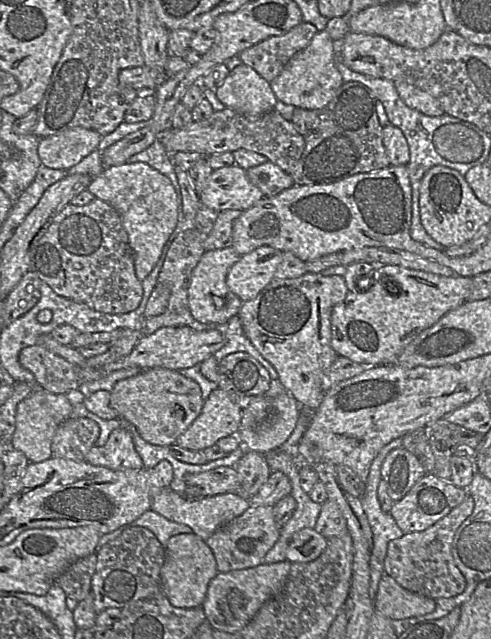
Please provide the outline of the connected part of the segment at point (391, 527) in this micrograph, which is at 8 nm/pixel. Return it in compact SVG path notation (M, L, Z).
M396 438L385 445L374 458L367 480L365 491L361 496L362 506L369 522L373 546L369 562L370 584L369 596L374 600L378 585L384 573L384 560L390 541L403 536L403 531L399 528L390 513L385 513L378 500L377 490L381 482L381 466L386 456L394 449L402 447L402 438Z

